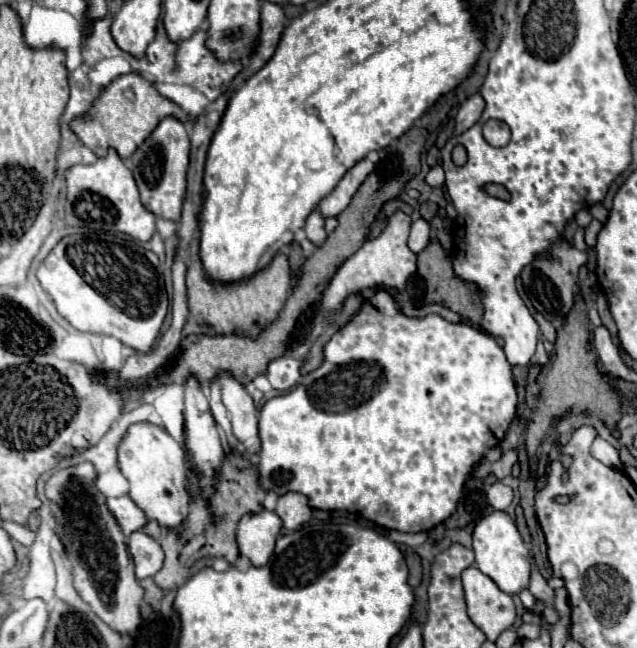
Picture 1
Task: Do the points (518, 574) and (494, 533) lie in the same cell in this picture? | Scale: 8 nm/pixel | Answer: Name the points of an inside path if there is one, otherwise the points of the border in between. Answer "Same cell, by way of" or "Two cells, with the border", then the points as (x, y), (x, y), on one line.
Same cell, by way of (508, 568)

